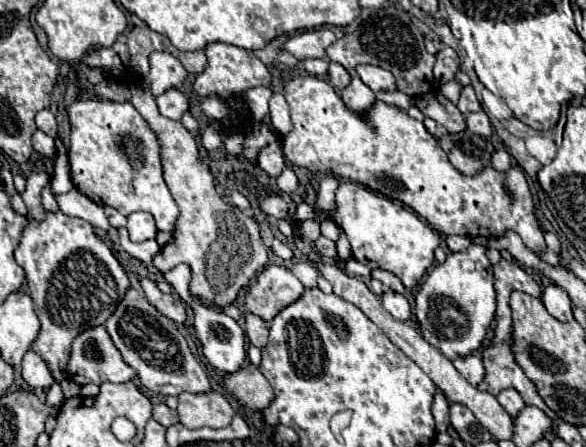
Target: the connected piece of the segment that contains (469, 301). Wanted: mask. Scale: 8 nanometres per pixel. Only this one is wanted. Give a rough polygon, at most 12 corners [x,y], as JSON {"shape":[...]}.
{"shape":[[485,245],[429,273],[421,335],[451,361],[479,349],[497,293]]}

